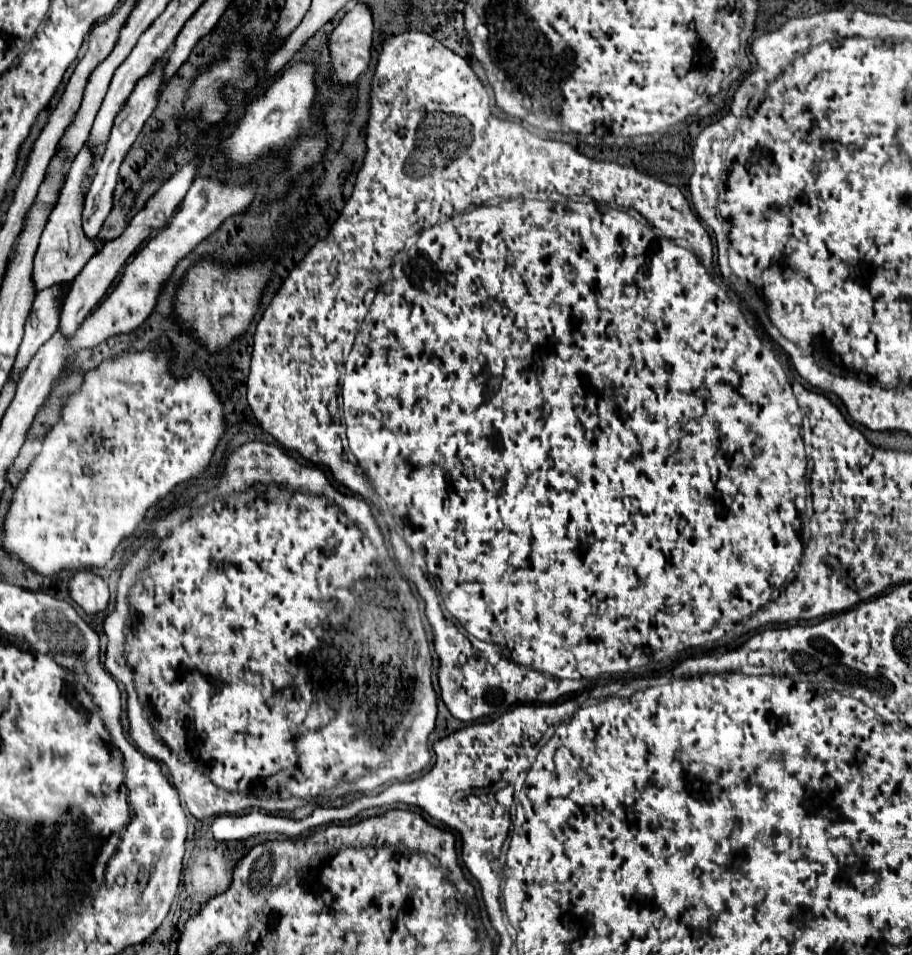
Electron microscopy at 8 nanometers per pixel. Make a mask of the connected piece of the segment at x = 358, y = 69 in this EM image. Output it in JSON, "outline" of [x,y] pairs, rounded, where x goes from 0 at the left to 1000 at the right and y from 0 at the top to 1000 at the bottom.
{"outline":[[[389,3],[380,16],[374,20],[374,24],[367,28],[361,41],[361,51],[365,60],[365,85],[387,87],[405,68],[407,64],[407,43],[409,43],[409,14],[402,3]]]}

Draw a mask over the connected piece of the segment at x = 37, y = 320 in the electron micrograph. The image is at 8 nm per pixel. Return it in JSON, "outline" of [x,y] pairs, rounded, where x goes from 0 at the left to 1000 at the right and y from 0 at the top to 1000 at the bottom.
{"outline":[[[54,301],[41,307],[36,324],[32,328],[32,334],[27,338],[27,353],[21,363],[16,382],[10,391],[10,399],[21,399],[23,391],[32,382],[32,378],[38,374],[43,363],[63,347],[65,342],[65,315],[63,315],[65,303]]]}

